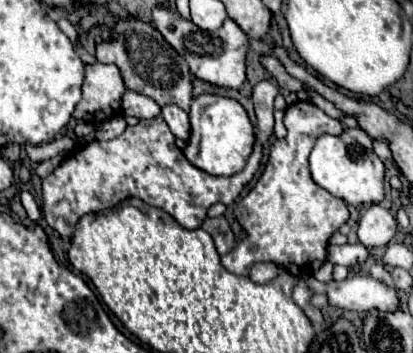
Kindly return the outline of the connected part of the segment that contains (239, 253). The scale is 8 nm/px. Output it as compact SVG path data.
M295 102L285 108L287 136L273 142L265 172L257 180L255 188L241 200L235 202L235 216L247 238L241 240L227 256L223 266L233 272L247 276L255 262L275 262L293 276L313 274L327 260L327 246L333 232L349 220L347 204L317 186L311 180L307 166L309 152L321 134L343 134L343 124L329 118L311 102Z

